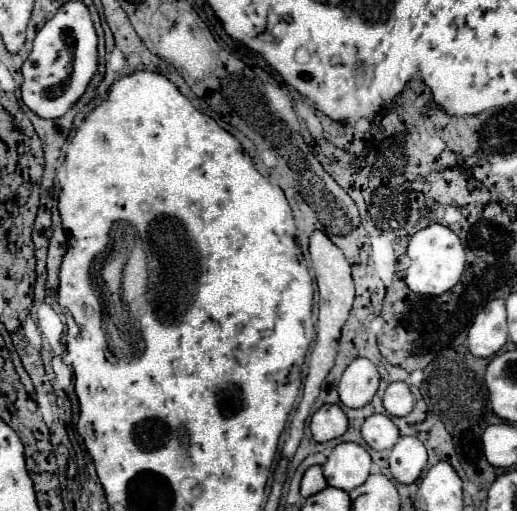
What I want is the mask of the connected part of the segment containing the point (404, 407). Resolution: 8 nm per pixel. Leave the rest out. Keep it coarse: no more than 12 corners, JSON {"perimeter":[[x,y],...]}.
{"perimeter":[[407,383],[385,389],[383,407],[393,417],[409,415],[415,397]]}

